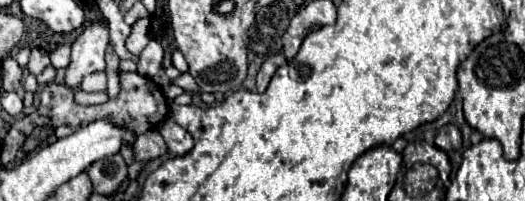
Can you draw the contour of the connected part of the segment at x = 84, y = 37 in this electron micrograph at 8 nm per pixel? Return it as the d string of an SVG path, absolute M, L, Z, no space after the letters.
M106 19L86 25L82 35L72 43L72 63L66 69L66 85L76 91L82 77L106 71L106 61L104 61L106 47L108 47Z

